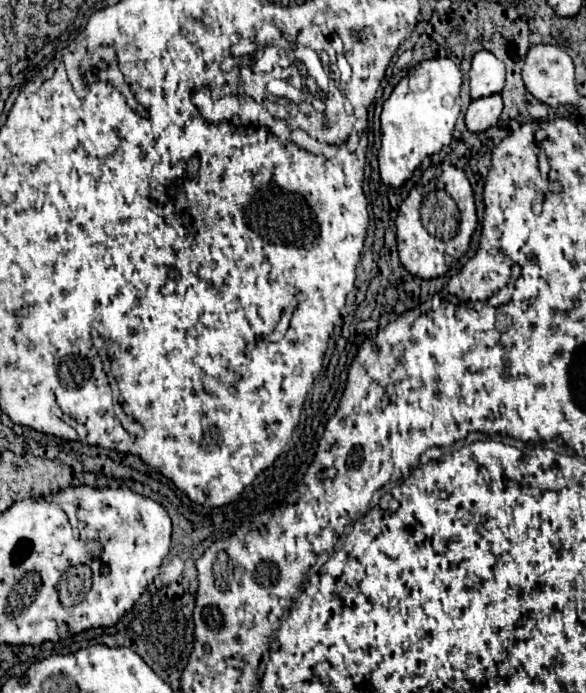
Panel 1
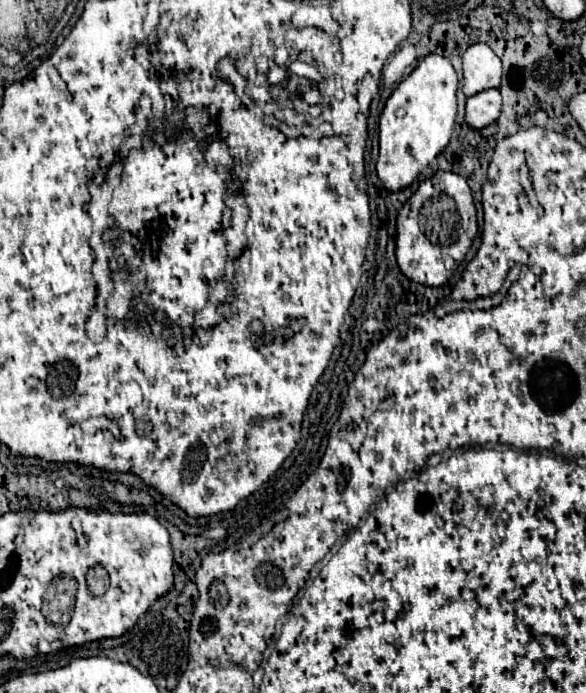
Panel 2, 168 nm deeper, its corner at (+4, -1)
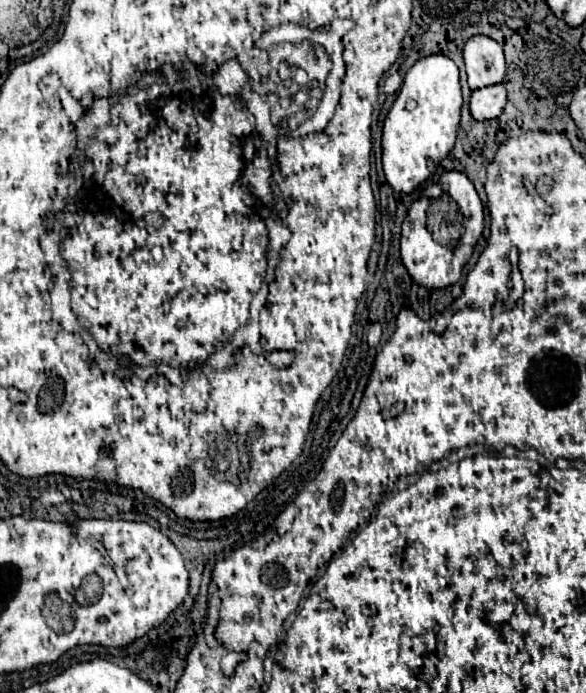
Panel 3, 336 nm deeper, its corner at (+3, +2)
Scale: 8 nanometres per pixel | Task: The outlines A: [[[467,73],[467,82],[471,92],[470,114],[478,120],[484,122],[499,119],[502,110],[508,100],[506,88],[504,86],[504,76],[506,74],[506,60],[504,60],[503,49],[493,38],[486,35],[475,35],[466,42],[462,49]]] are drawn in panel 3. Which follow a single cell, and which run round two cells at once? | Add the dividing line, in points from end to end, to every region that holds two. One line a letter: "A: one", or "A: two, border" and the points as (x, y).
A: two, border (503, 83), (492, 83), (472, 91)

